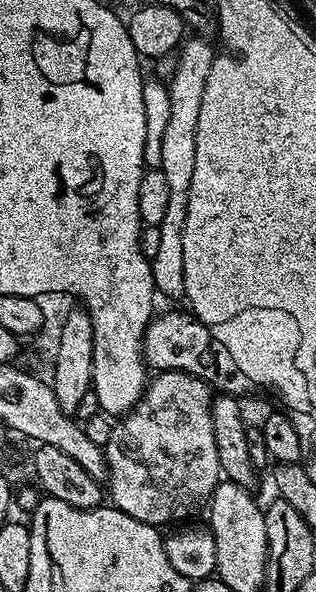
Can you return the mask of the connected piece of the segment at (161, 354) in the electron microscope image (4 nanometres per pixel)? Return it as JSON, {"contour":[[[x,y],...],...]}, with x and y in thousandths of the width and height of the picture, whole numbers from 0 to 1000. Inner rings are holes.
{"contour":[[[582,525],[497,530],[468,547],[449,595],[459,615],[494,630],[582,627],[592,633],[617,633],[687,662],[718,664],[737,671],[772,671],[785,659],[801,659],[804,650],[791,637],[778,637],[778,630],[753,623],[753,610],[741,610],[741,593],[722,588],[718,579],[693,579],[680,564],[617,532]]]}

